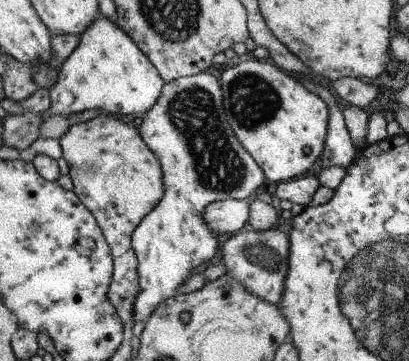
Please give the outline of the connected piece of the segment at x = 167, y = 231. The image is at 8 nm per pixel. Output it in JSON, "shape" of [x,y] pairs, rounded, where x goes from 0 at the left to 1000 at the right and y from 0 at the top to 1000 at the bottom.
{"shape":[[[504,197],[499,202],[484,202],[462,213],[440,213],[421,227],[403,227],[391,266],[381,274],[377,294],[352,313],[350,330],[337,349],[342,377],[352,385],[352,393],[362,399],[362,410],[377,424],[384,446],[391,449],[394,490],[399,493],[401,532],[391,560],[381,562],[381,571],[342,612],[342,620],[328,634],[320,654],[320,679],[337,723],[337,765],[340,765],[340,812],[330,831],[325,878],[335,892],[340,886],[362,886],[364,875],[374,867],[374,859],[406,828],[423,823],[430,801],[443,792],[455,776],[467,748],[489,731],[504,726],[523,726],[535,709],[535,684],[531,668],[531,651],[526,651],[501,623],[496,593],[504,571],[523,557],[545,557],[562,548],[604,548],[621,546],[621,532],[633,515],[645,512],[653,499],[648,493],[645,474],[631,460],[631,452],[611,432],[611,424],[589,402],[575,366],[567,360],[562,341],[555,335],[553,313],[545,296],[545,271],[540,252],[540,233],[523,197]]]}

